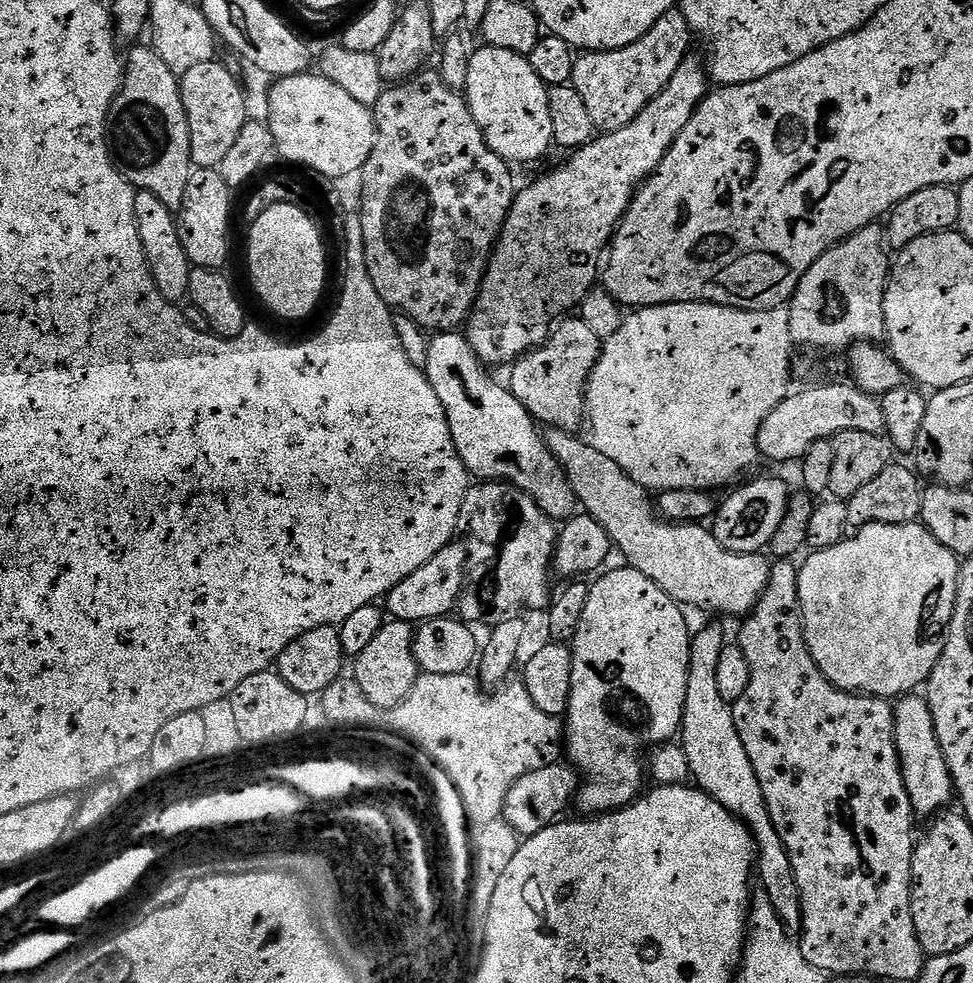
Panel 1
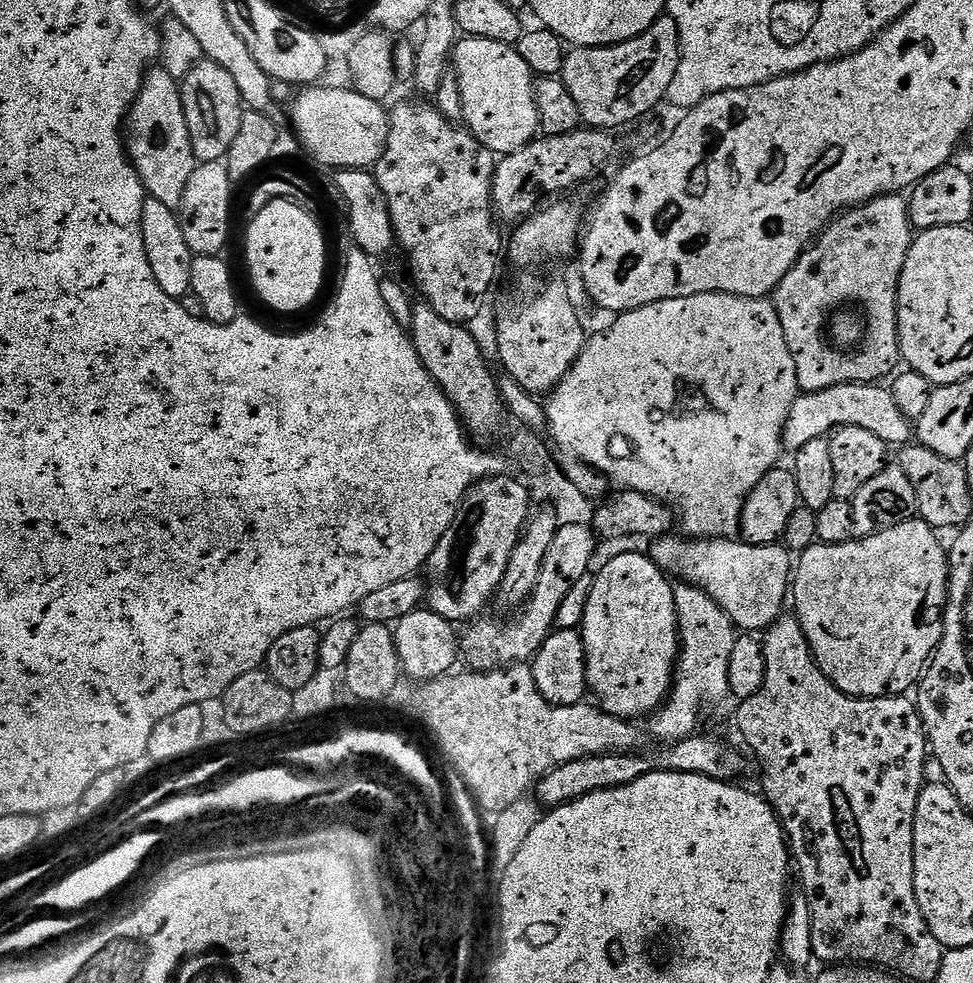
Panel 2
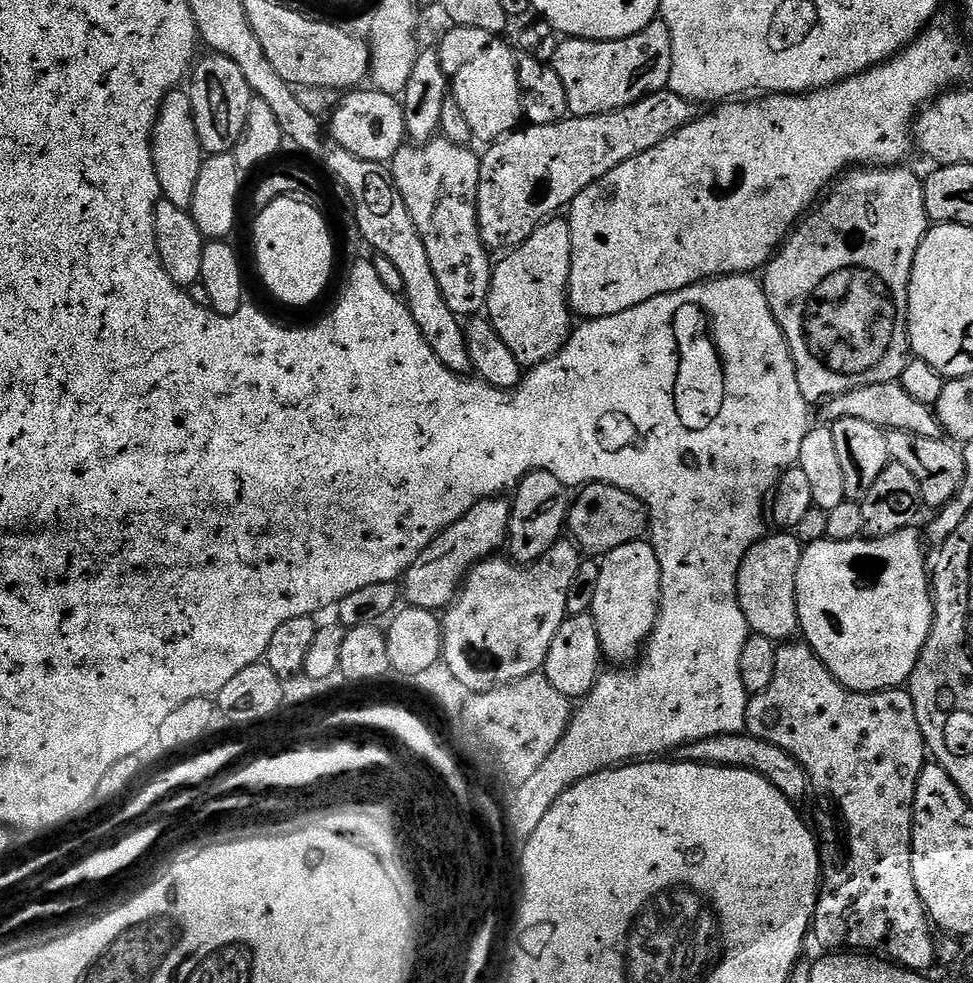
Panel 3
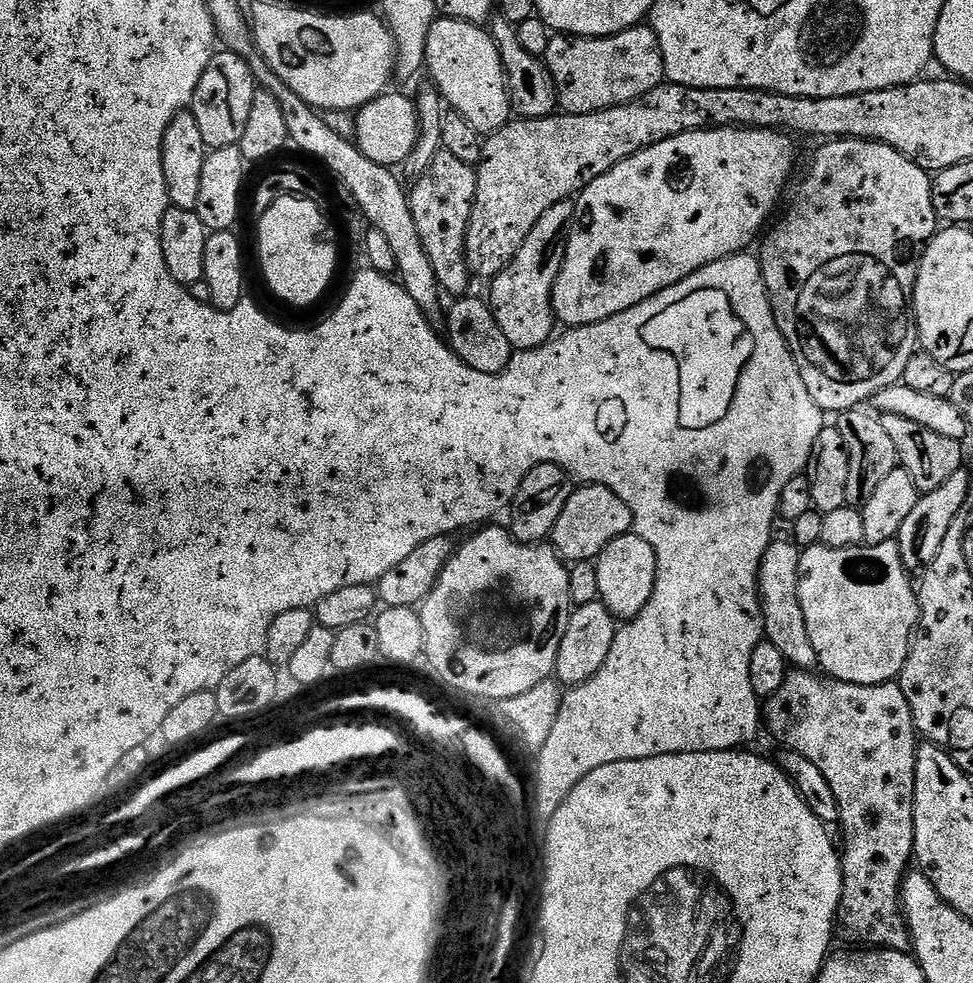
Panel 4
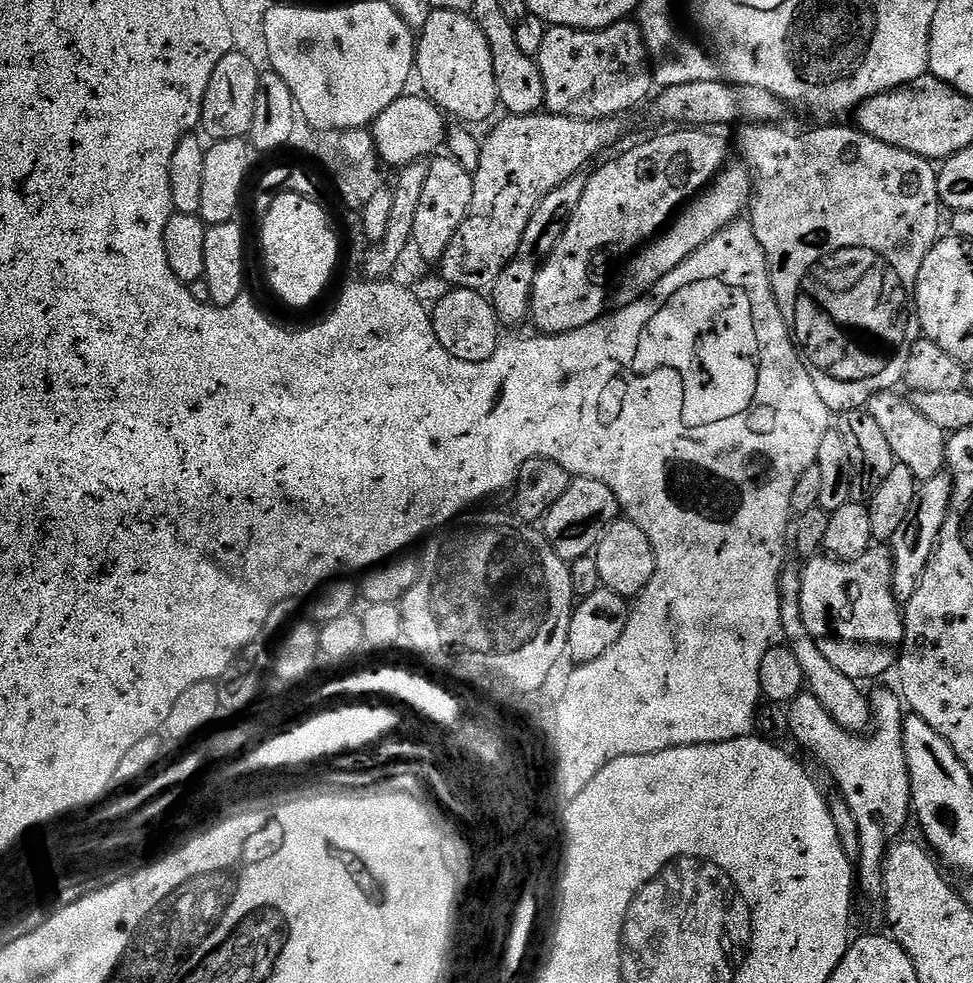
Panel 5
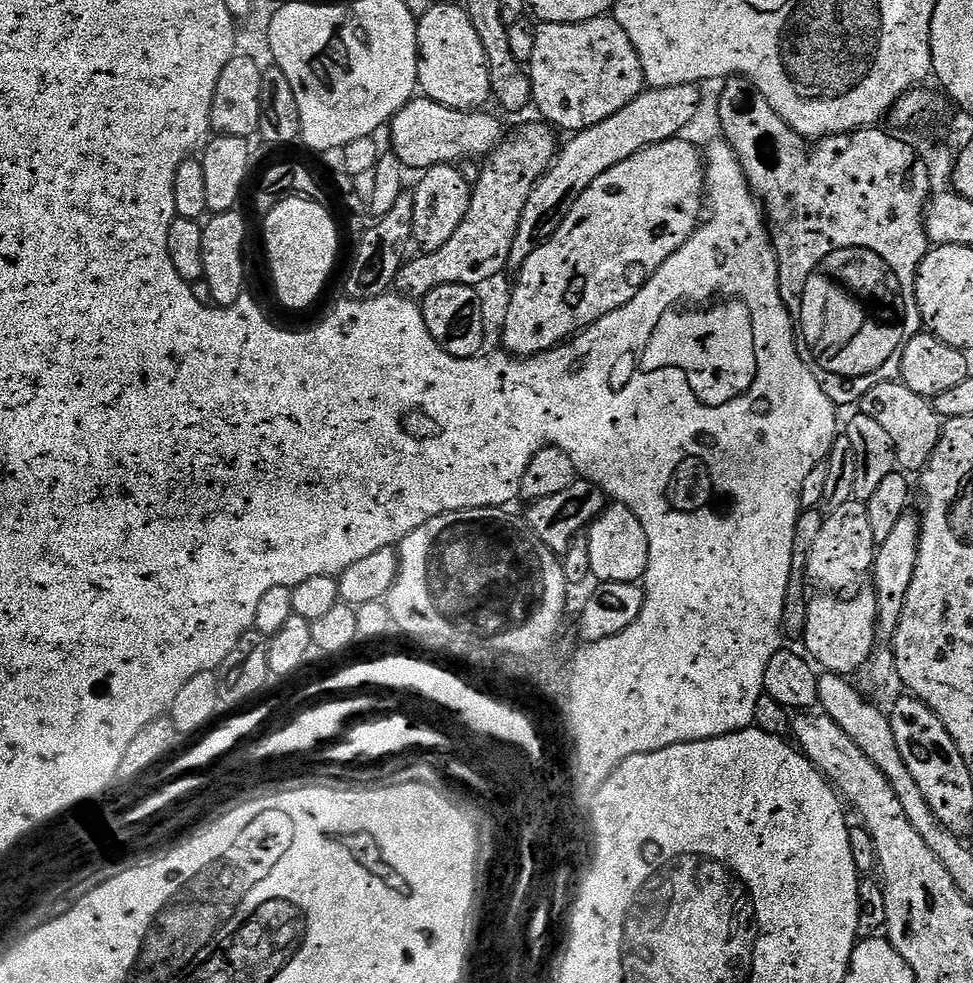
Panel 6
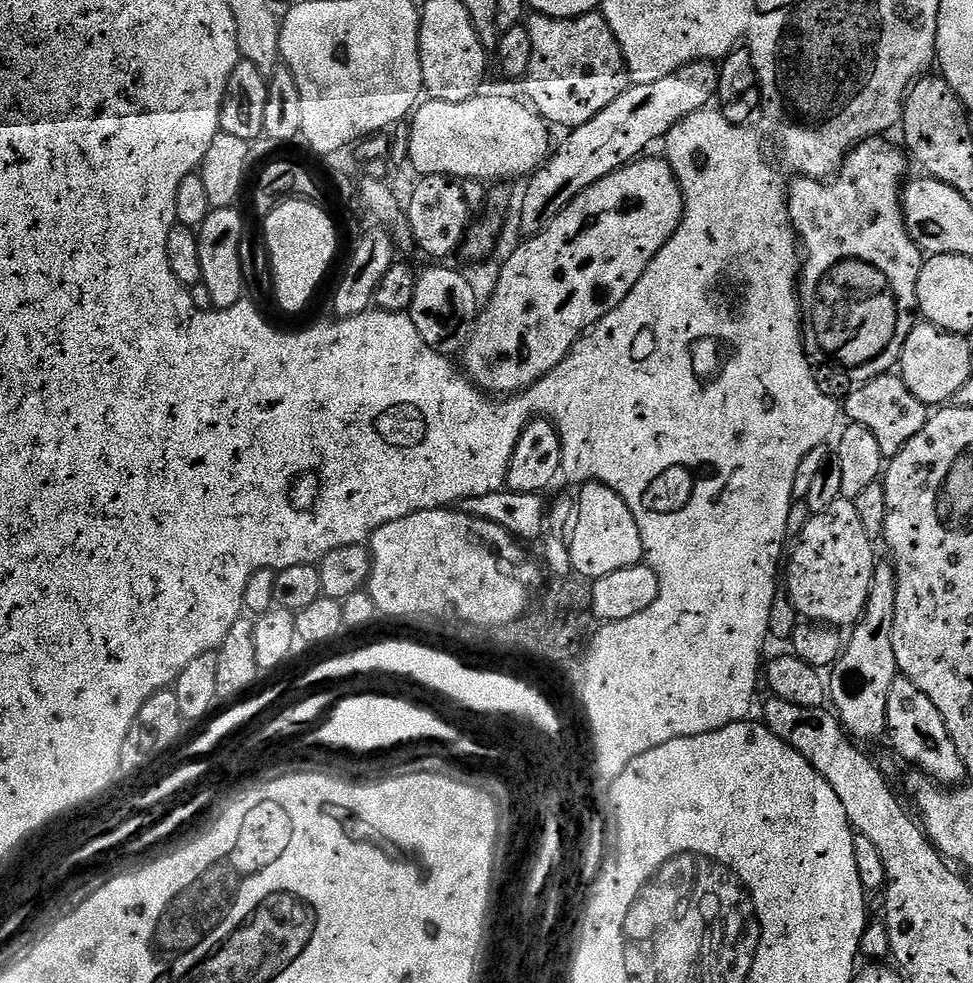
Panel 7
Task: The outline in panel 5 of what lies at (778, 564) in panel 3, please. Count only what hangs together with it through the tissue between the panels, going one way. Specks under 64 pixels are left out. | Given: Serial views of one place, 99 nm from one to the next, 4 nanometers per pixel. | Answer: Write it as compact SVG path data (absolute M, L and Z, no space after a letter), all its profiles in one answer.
M792 566L785 567L784 573L780 575L780 609L782 610L782 626L784 627L784 640L787 647L791 648L794 658L798 658L799 665L802 666L802 674L807 691L848 732L864 734L869 731L873 723L872 706L869 697L864 696L864 692L859 683L850 679L842 670L834 670L833 664L818 650L814 638L810 638L810 630L806 630L806 622L802 622L802 578L800 577L801 569Z

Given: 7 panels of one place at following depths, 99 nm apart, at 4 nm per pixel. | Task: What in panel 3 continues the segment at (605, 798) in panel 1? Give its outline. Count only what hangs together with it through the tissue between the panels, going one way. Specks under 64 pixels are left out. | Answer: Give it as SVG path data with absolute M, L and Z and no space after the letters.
M641 538L630 542L626 546L618 546L618 550L609 552L607 556L599 561L600 573L598 574L598 590L594 594L594 606L592 607L591 615L594 622L598 626L598 638L600 639L600 651L605 661L613 660L613 665L624 666L629 662L635 661L641 655L642 649L648 642L649 634L656 629L656 619L660 613L660 567L658 566L658 554L654 554L651 543L647 539Z

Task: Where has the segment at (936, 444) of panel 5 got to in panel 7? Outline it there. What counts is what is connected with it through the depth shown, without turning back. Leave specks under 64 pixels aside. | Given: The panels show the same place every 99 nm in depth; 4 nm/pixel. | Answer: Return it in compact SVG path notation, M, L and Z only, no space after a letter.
M896 374L879 376L853 387L849 392L852 393L844 404L844 412L849 416L847 419L851 423L866 426L866 430L870 430L870 434L874 434L874 439L878 441L878 450L882 450L886 458L899 454L902 446L906 446L906 442L910 442L910 438L914 438L914 434L926 426L930 415L929 405L914 398L914 394L910 394L908 387Z

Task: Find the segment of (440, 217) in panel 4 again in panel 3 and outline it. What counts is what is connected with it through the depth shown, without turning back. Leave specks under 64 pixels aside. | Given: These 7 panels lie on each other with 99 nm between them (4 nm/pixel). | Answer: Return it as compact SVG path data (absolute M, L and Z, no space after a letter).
M434 138L428 144L398 149L390 161L392 183L422 238L422 246L426 246L430 270L434 270L434 278L442 286L442 298L461 318L472 318L485 311L494 267L493 257L488 257L490 249L480 237L476 209L480 156L472 151L471 147L454 146L454 142Z

